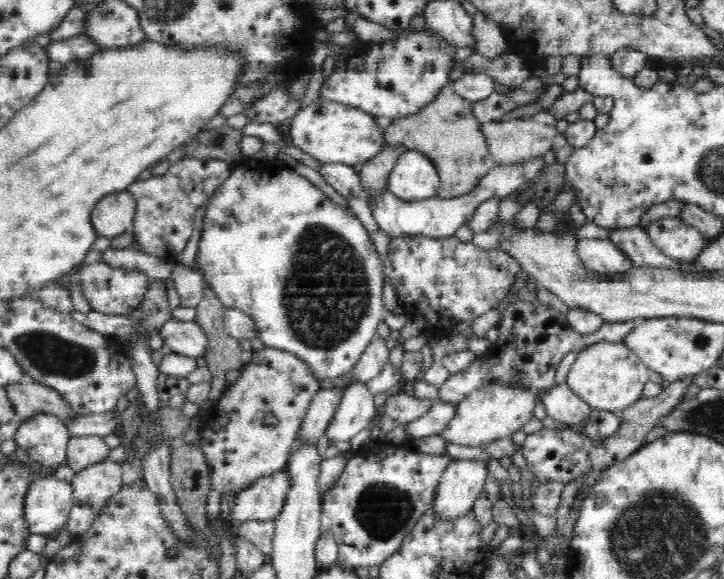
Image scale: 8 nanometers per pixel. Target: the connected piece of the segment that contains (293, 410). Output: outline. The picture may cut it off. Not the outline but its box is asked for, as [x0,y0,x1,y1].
[197,347,320,504]

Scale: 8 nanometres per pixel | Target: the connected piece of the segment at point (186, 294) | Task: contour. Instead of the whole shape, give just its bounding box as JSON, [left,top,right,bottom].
[170,264,206,309]

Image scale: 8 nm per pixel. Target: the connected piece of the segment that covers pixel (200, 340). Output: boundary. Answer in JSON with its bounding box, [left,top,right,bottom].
[159,318,208,358]

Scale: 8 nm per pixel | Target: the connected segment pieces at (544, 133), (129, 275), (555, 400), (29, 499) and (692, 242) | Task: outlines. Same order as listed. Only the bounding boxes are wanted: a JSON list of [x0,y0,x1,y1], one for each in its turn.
[[478,108,557,165],[67,260,155,316],[538,382,592,426],[22,476,73,536],[640,217,708,263]]

